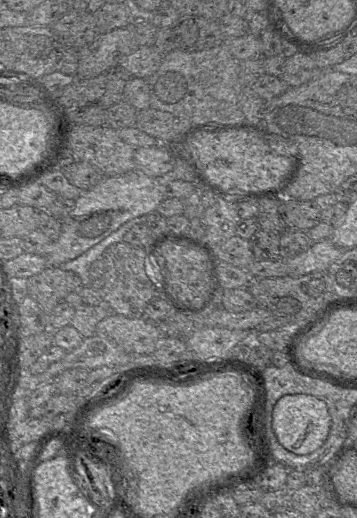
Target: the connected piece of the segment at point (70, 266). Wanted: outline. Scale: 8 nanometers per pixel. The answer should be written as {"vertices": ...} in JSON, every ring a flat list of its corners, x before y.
{"vertices":[[136,218,127,222,109,237,89,249,78,258,60,265,59,267,64,271,72,272,77,275,80,278,83,287,91,287,91,280,89,276,89,269,91,265,96,260,101,258,107,248,114,244,121,243,123,241,124,235,131,228,140,223,144,223,144,218]]}

